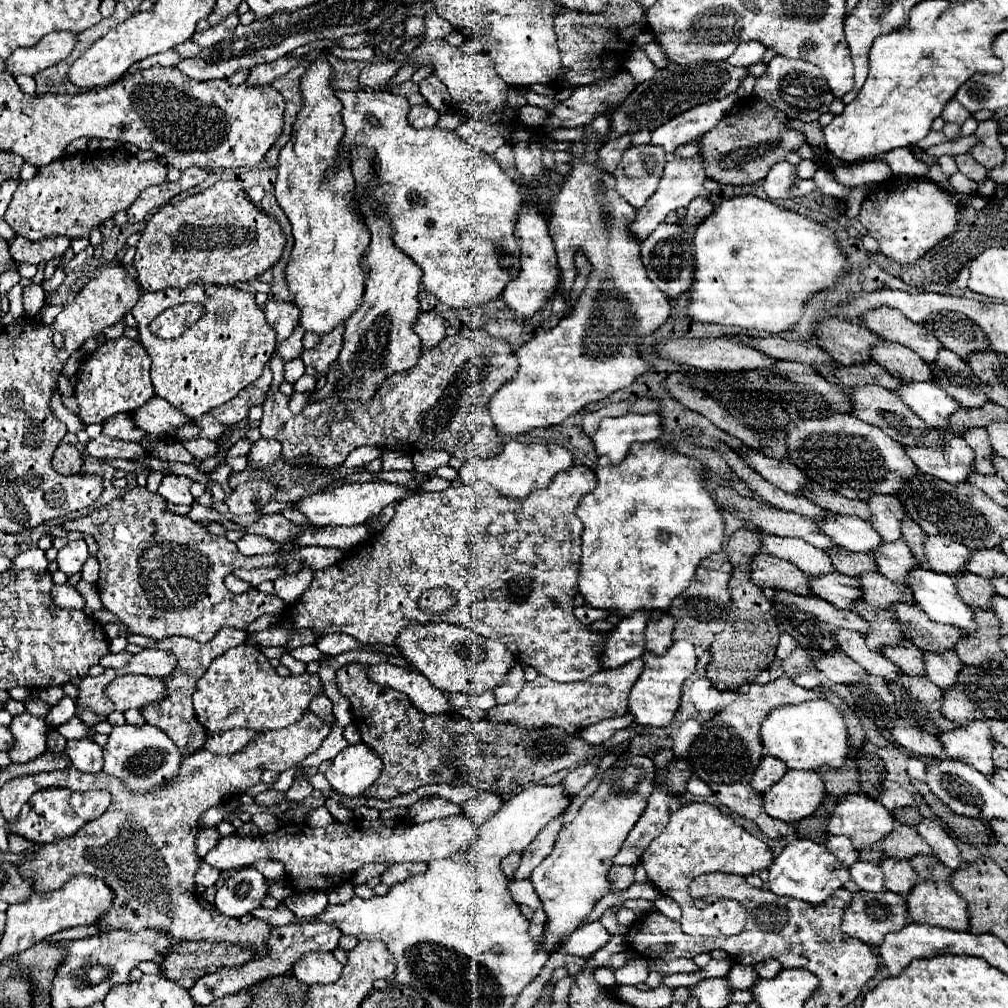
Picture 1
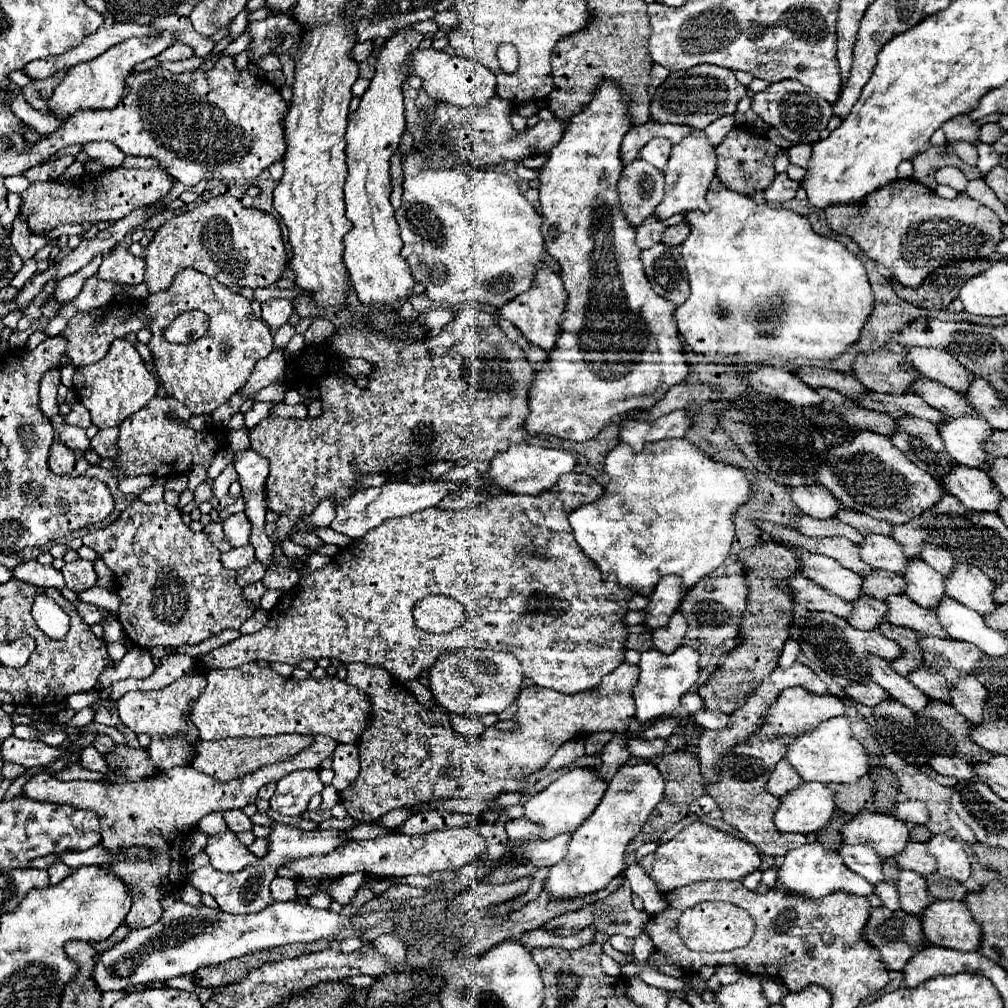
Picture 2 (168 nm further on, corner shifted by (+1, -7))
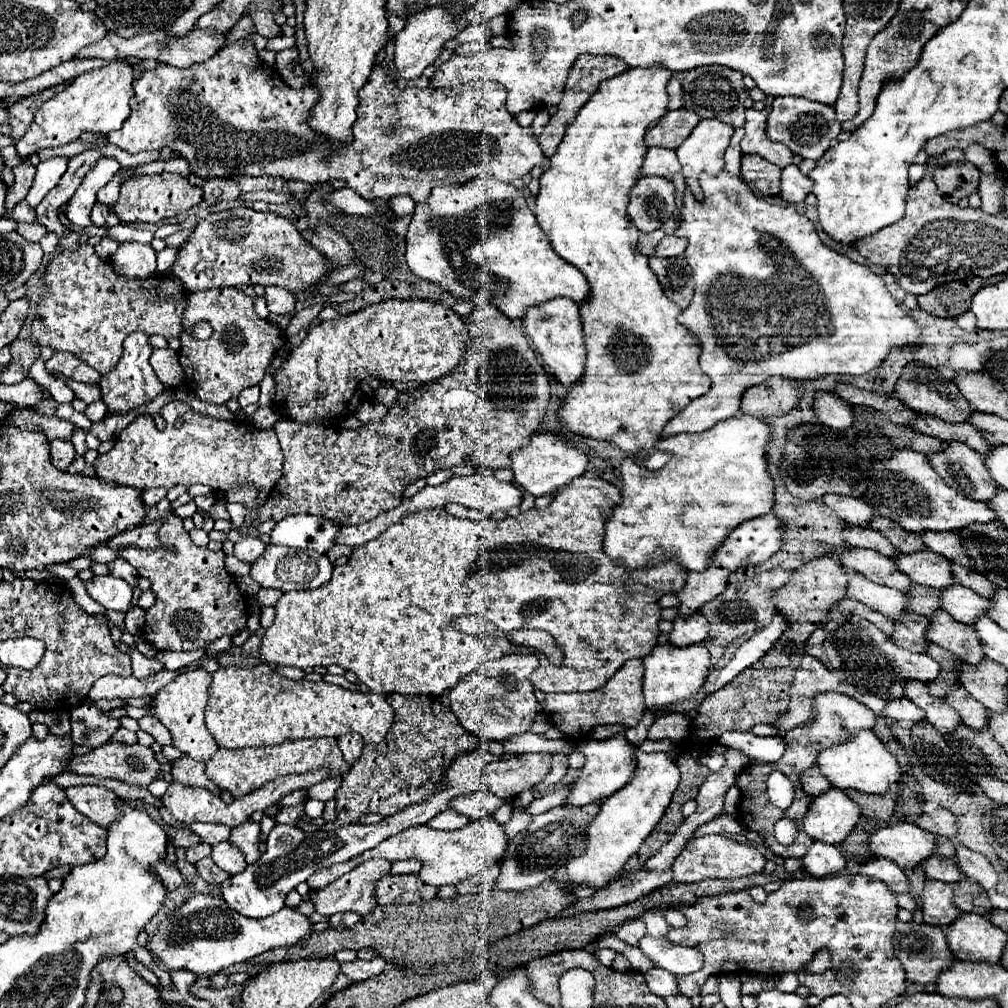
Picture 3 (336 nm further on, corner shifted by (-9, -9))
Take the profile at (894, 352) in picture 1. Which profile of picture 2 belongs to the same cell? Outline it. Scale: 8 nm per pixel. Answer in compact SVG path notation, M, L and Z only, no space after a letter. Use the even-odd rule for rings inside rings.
M917 378L911 384L913 392L919 394L923 400L929 402L929 406L937 408L945 416L961 416L961 414L975 414L973 406L959 394L953 392L951 388L945 388L943 384L937 384L935 380L929 378Z

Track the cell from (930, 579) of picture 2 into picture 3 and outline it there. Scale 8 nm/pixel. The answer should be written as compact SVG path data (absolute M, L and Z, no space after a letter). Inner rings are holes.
M955 584L947 590L941 590L941 606L949 612L957 622L975 626L975 618L981 618L989 612L991 604L987 598L975 594L973 590Z

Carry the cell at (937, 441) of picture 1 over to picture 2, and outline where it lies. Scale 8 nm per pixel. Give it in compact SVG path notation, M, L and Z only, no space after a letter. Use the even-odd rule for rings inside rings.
M953 464L953 468L949 468L949 472L941 478L941 484L971 510L997 512L1001 492L983 470L969 468L965 464Z

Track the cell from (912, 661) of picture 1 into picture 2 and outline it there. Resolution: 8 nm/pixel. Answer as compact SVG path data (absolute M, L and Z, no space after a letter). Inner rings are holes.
M917 668L907 678L927 698L935 698L935 700L949 702L949 684L947 684L947 680L935 668Z

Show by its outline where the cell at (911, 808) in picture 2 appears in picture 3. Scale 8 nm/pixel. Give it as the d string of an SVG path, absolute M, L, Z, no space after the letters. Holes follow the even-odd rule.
M937 808L931 814L923 814L917 820L917 826L935 836L947 836L947 838L955 838L957 828L959 828L957 818L947 808Z

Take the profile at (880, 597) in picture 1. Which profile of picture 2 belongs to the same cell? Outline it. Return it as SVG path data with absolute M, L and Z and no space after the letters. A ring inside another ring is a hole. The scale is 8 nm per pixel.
M893 594L885 600L887 604L887 614L885 622L897 624L897 626L907 626L911 630L917 630L919 634L931 634L931 636L941 636L947 638L945 630L941 628L935 612L931 608L921 608L913 600L909 600L903 594Z

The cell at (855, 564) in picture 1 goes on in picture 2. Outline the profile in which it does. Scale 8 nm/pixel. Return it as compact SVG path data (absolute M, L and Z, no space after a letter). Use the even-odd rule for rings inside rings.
M873 570L869 576L863 576L863 592L877 600L887 600L889 594L899 594L905 590L905 580L893 572Z

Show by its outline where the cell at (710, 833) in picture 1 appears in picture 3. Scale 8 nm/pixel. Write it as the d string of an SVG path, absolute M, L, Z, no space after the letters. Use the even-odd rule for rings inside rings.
M721 834L701 836L701 838L689 840L689 844L677 856L673 864L673 876L675 876L673 880L675 882L699 882L705 878L743 878L743 876L763 872L765 862L767 862L765 856L751 844L739 844Z

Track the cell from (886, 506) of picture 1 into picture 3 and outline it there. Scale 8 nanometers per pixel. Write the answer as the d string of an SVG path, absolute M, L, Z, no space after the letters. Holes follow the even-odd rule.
M925 532L923 542L929 550L945 556L947 560L959 562L965 568L975 568L975 564L971 562L967 552L963 550L959 534L955 534L955 532Z

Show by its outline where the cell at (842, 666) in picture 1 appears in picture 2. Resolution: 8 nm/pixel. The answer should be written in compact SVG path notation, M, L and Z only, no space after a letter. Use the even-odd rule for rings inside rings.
M851 682L843 690L849 698L853 698L855 702L861 702L865 706L875 706L881 700L889 698L889 694L883 692L883 688L875 682Z

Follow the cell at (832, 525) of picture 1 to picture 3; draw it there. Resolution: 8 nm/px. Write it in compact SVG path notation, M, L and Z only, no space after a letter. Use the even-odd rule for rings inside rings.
M931 550L913 552L913 554L899 554L893 556L897 568L907 574L915 584L931 586L943 590L943 586L953 586L953 572L951 562L943 558L941 554L935 554Z

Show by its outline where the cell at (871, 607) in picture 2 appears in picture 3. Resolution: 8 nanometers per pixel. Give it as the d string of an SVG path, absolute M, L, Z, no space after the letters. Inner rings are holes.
M911 612L903 616L901 622L895 622L895 634L891 636L891 640L909 652L925 654L927 652L927 636L925 636L927 630L929 630L929 620L925 616Z

